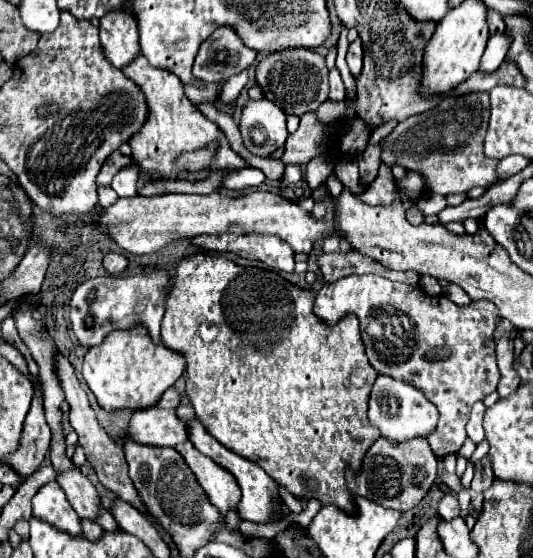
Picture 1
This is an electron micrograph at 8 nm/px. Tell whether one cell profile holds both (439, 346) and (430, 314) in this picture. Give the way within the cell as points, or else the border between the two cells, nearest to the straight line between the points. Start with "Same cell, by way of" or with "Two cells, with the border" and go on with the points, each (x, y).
Same cell, by way of (427, 325)

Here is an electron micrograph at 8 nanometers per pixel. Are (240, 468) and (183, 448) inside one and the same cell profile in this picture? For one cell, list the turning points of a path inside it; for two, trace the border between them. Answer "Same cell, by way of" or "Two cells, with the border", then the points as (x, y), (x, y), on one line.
Two cells, with the border (188, 440), (203, 455), (207, 455), (215, 463), (218, 463), (218, 466), (230, 471), (230, 474), (237, 480), (241, 490), (238, 512)

